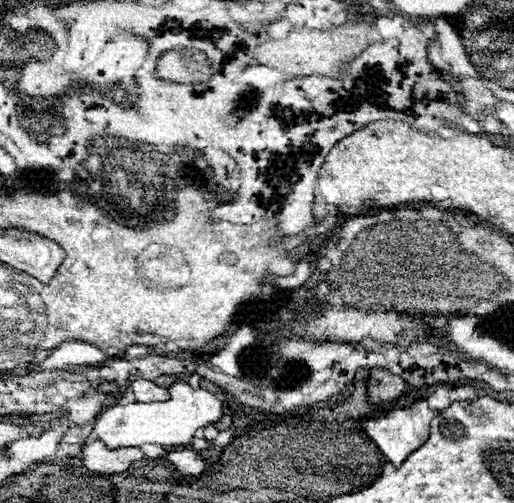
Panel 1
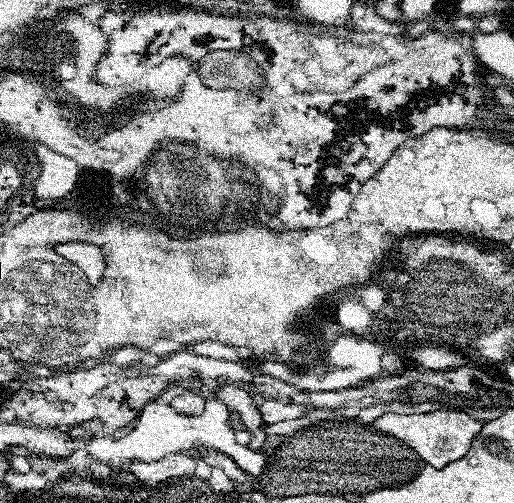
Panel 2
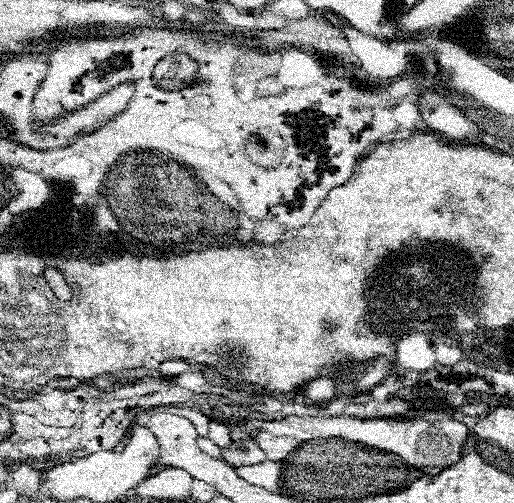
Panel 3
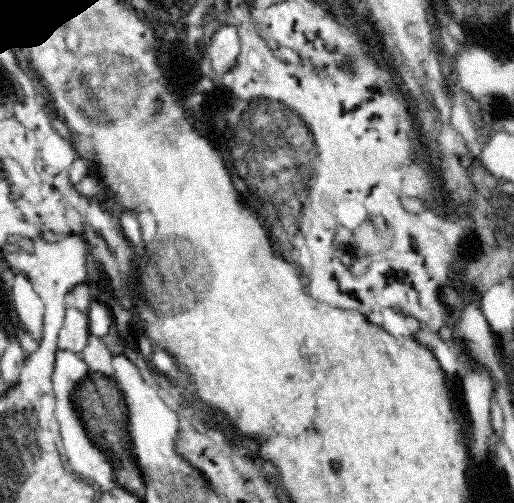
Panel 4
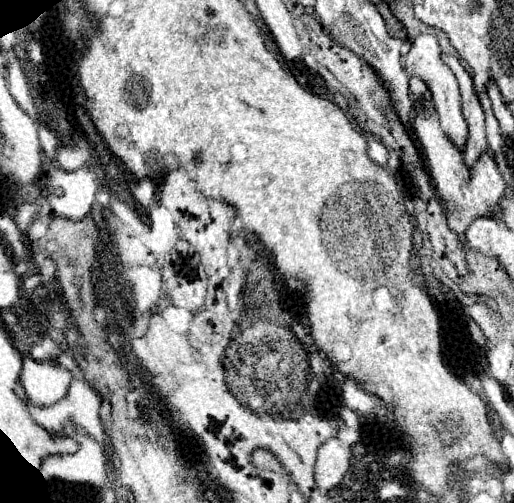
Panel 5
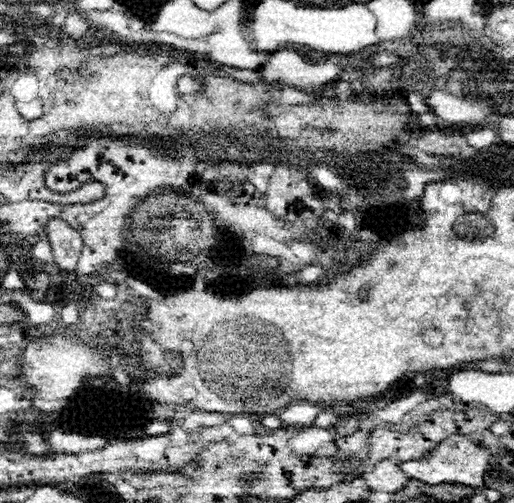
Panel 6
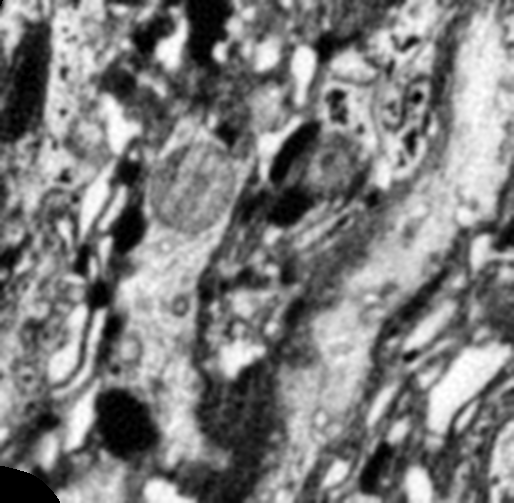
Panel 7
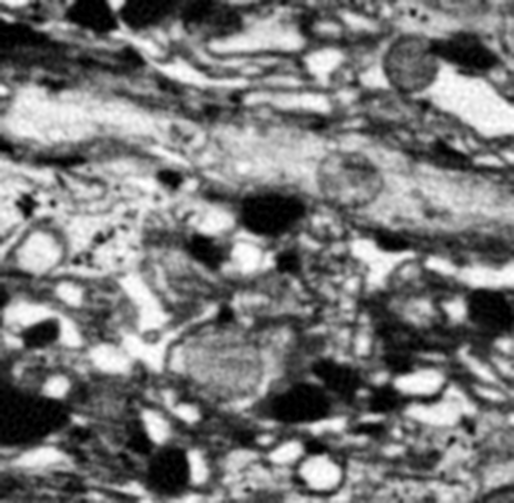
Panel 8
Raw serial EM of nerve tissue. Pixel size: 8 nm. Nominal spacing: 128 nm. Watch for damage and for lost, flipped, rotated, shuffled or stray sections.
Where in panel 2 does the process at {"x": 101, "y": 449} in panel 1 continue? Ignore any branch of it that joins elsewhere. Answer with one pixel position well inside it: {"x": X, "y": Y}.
{"x": 176, "y": 465}

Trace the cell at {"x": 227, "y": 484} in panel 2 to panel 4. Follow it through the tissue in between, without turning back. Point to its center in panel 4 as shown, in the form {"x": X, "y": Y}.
{"x": 10, "y": 365}

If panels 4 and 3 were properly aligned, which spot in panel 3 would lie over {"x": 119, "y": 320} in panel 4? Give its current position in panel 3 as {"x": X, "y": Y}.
{"x": 247, "y": 415}

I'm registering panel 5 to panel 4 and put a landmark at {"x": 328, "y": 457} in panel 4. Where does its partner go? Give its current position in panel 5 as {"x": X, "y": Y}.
{"x": 211, "y": 50}

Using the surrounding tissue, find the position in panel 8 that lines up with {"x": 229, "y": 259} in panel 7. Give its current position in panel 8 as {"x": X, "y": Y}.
{"x": 274, "y": 288}

